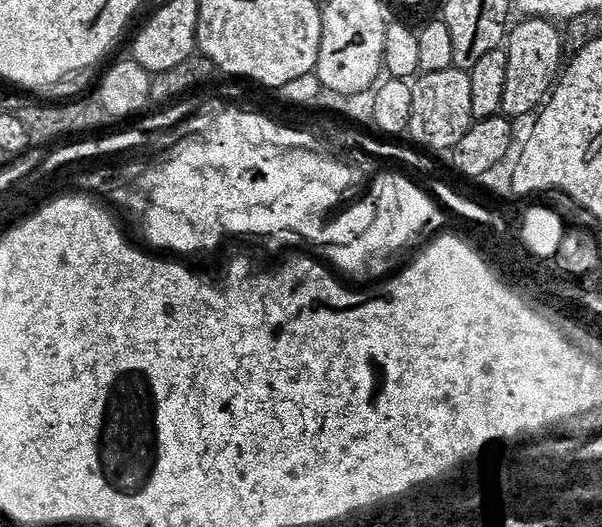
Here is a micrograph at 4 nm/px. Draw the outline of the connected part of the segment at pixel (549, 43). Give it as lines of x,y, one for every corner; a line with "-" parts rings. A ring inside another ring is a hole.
526,17
517,27
514,25
507,35
506,88
500,113
512,120
517,116
538,109
548,99
563,70
563,34
547,18

